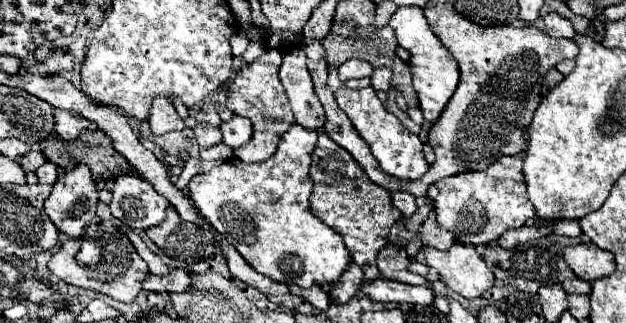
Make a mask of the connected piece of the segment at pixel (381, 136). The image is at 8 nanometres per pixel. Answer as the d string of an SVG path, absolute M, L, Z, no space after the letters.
M343 85L335 93L335 99L337 99L337 105L349 117L349 121L353 123L355 131L365 139L365 143L369 143L373 157L379 161L381 169L387 175L393 175L393 177L403 179L403 181L413 181L413 179L419 179L419 177L423 177L427 173L429 163L425 161L421 139L417 135L409 133L401 125L401 121L383 107L383 103L377 99L377 95L375 95L375 91L371 87L359 89L359 91L351 91L351 89L347 89Z

